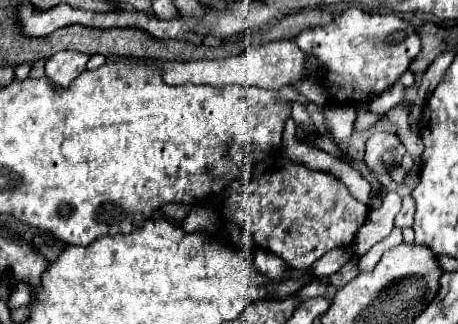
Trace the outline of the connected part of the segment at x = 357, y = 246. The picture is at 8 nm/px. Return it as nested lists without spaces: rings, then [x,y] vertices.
[[[390,191],[386,193],[382,205],[374,211],[370,211],[366,225],[356,235],[356,241],[352,243],[352,249],[356,255],[364,255],[372,245],[382,241],[394,227],[394,217],[398,215],[402,205],[402,199],[398,193]]]

